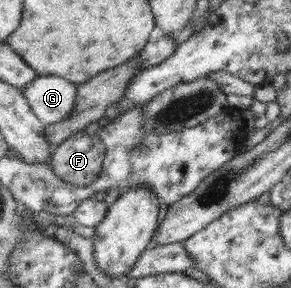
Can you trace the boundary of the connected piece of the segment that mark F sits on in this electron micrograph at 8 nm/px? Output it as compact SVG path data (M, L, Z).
M78 132L53 151L51 166L63 181L83 187L100 177L105 159L106 145L100 136Z

